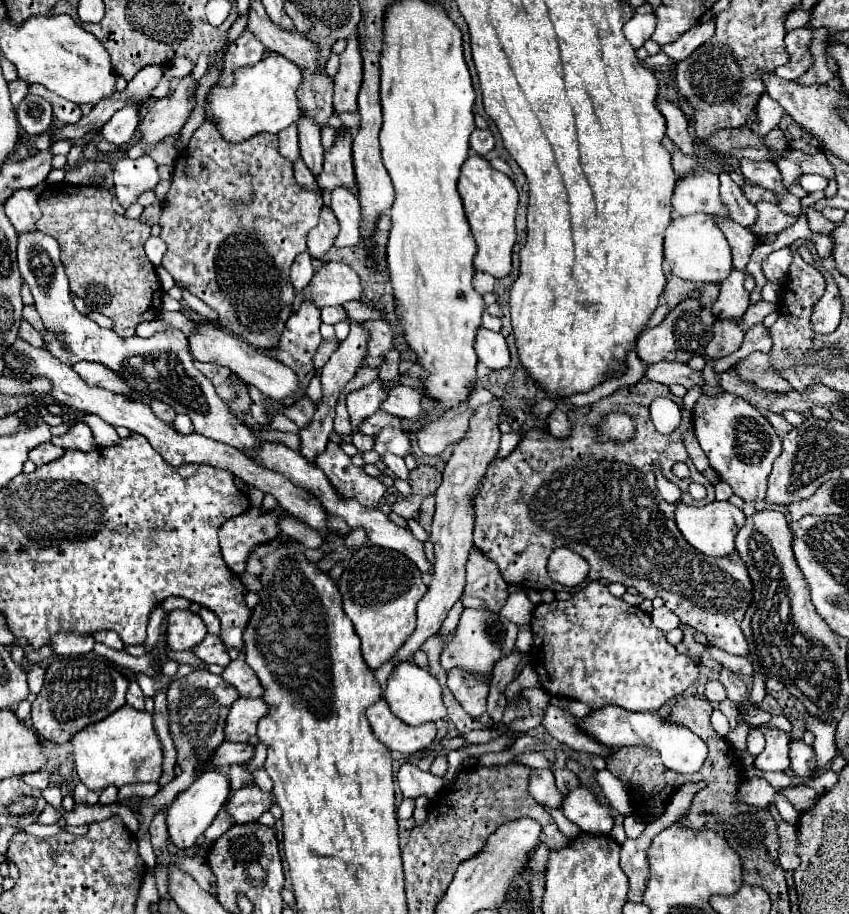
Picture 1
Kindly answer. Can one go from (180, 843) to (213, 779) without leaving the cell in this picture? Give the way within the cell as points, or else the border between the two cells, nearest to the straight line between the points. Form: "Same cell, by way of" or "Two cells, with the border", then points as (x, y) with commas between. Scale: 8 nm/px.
Same cell, by way of (175, 831)

